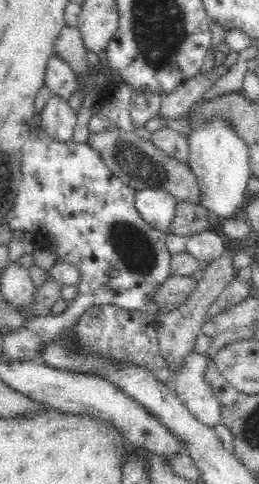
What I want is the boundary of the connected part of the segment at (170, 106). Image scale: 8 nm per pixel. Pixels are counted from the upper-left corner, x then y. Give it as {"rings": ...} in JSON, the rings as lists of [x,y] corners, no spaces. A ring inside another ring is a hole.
{"rings":[[[218,65],[209,75],[198,73],[195,77],[189,78],[181,84],[172,95],[161,96],[161,106],[158,120],[180,120],[188,116],[197,104],[201,103],[203,93],[210,90],[218,78],[228,71],[226,67]]]}

